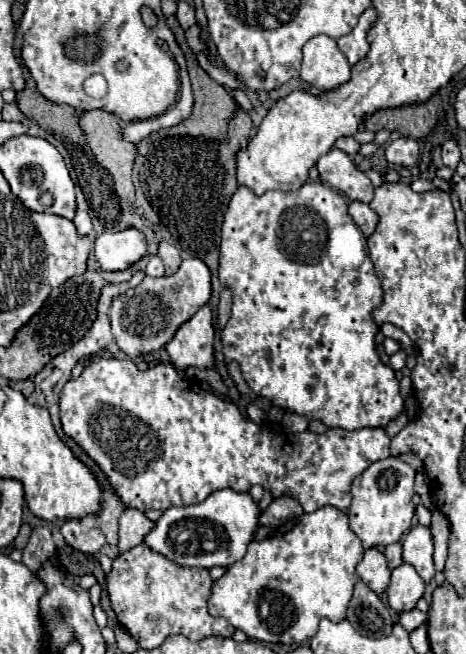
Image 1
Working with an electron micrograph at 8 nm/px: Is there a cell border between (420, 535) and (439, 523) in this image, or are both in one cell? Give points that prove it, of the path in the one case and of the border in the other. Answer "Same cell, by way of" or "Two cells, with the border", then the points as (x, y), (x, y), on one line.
Two cells, with the border (430, 525), (434, 536), (433, 560), (436, 571)

